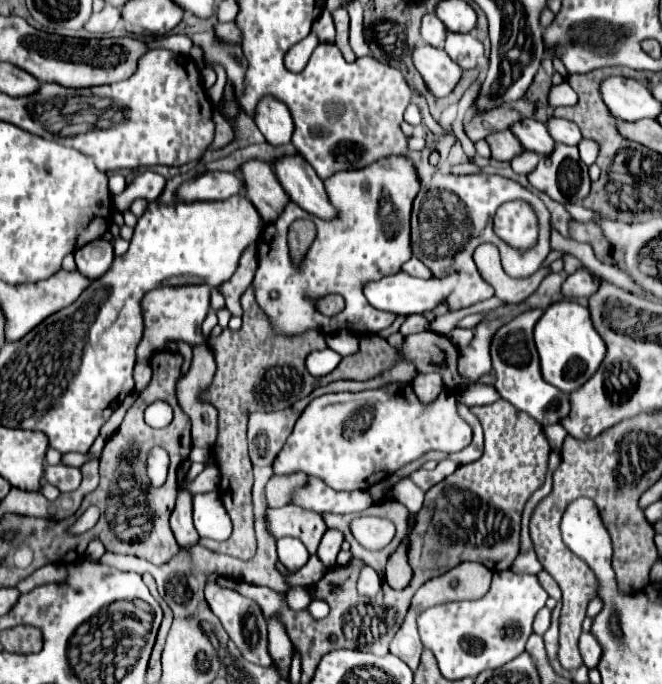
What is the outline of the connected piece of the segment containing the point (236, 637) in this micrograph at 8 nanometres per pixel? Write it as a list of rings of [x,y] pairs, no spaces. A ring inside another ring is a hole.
[[[206,582],[204,594],[206,594],[206,602],[210,604],[212,612],[220,618],[222,626],[226,628],[230,638],[236,642],[236,646],[242,650],[246,660],[250,660],[258,666],[268,666],[268,664],[272,666],[274,662],[272,662],[268,648],[266,648],[266,618],[262,614],[262,608],[254,600],[238,594],[232,588],[224,588],[216,582]]]

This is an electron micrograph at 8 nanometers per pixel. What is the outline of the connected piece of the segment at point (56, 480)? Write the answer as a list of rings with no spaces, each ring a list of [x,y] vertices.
[[[58,464],[58,466],[46,466],[44,472],[44,480],[54,484],[60,492],[72,492],[80,486],[82,482],[82,472],[80,468],[72,468],[66,464]]]

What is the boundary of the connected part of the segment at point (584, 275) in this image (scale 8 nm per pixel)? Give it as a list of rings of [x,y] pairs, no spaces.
[[[582,266],[566,278],[562,292],[566,296],[574,296],[574,298],[580,298],[580,296],[590,298],[594,292],[598,292],[598,286],[600,286],[598,282],[600,282],[598,276],[592,270],[588,270],[586,266]]]

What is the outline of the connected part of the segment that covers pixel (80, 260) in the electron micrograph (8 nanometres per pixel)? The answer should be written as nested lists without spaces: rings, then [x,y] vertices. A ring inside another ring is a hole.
[[[98,240],[98,244],[86,244],[76,254],[78,272],[90,280],[104,276],[114,262],[114,246],[108,240]]]

